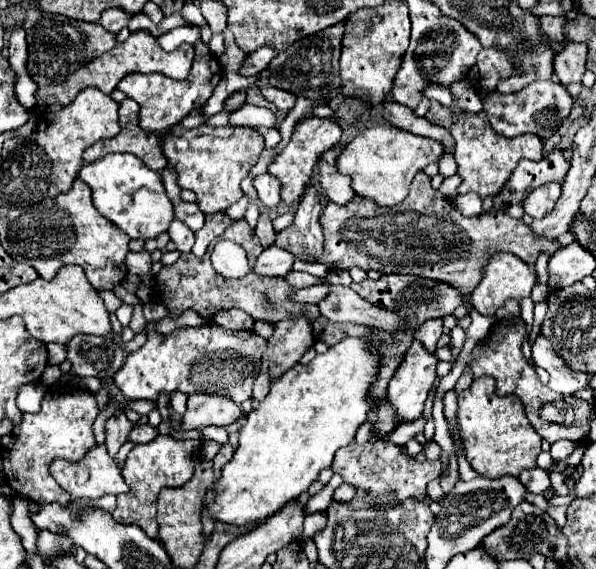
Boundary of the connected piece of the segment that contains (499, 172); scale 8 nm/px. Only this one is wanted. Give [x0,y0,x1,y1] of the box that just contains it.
[425,101,543,199]

